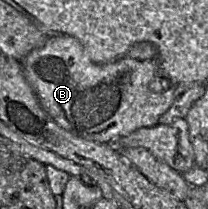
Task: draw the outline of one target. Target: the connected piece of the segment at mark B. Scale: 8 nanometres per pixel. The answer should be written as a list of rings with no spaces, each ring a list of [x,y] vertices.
[[[57,32],[47,34],[48,38],[44,44],[21,60],[22,70],[42,108],[60,127],[82,139],[113,143],[139,128],[155,126],[175,99],[192,85],[173,83],[162,74],[157,47],[150,42],[133,45],[125,56],[116,61],[96,64],[76,38]]]

